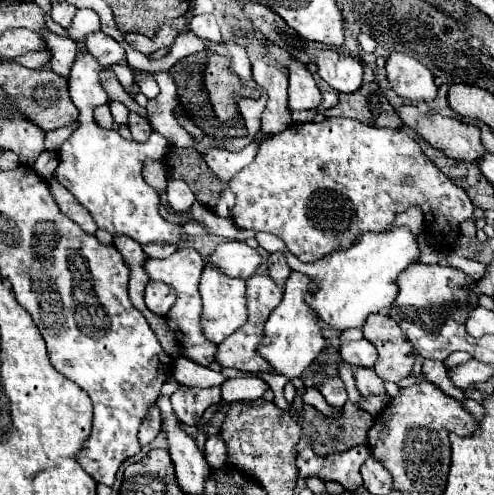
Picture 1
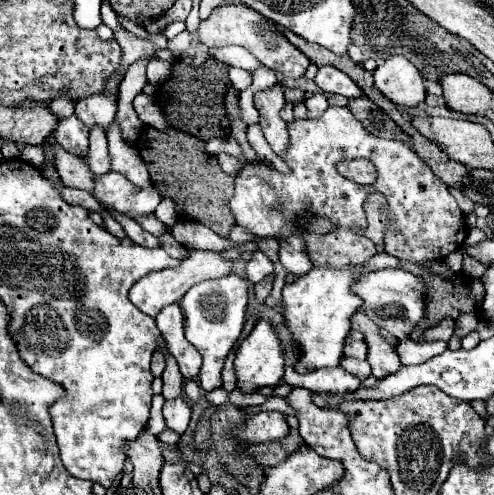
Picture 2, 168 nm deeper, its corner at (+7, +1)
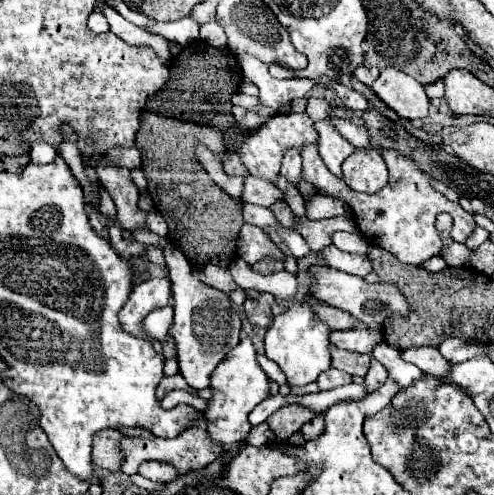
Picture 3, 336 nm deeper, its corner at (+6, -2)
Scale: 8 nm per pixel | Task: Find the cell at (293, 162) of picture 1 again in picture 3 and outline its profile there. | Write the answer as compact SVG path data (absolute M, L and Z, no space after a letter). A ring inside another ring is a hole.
M333 117L331 119L331 125L337 129L337 133L341 133L355 149L375 149L381 153L387 169L389 169L389 183L373 193L373 195L367 195L367 193L357 193L353 191L351 187L347 187L345 181L341 181L339 177L335 177L323 163L323 159L319 157L319 151L317 151L317 145L313 143L307 143L303 149L301 149L301 159L303 159L303 179L307 183L313 185L315 193L321 193L321 195L327 195L327 197L333 197L333 199L341 199L349 213L353 215L355 223L359 225L359 231L373 243L373 245L379 245L383 249L387 249L391 255L395 255L401 263L407 263L407 265L417 265L421 267L425 261L429 261L431 257L435 255L441 255L441 249L443 249L443 241L441 241L441 235L435 227L435 221L437 221L437 215L439 213L449 213L453 217L453 229L451 229L451 239L457 241L457 243L465 243L465 239L471 235L471 231L475 229L475 221L473 221L473 215L463 211L463 207L459 203L451 203L445 195L441 195L429 181L429 175L423 173L411 159L403 157L401 153L397 151L391 151L391 149L383 149L379 147L377 143L373 143L367 135L367 129L365 125L357 125L357 123L351 123L347 119L341 119L341 117Z

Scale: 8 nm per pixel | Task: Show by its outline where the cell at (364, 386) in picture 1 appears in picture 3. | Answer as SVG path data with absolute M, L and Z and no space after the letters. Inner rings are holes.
M333 347L333 363L331 365L335 369L343 369L351 375L365 377L369 371L369 363L371 363L371 355L357 355L357 353L349 353L349 351Z

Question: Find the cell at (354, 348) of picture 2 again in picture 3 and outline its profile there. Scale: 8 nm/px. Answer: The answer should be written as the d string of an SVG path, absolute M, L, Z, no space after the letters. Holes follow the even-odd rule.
M357 327L353 331L333 331L331 343L339 349L347 349L353 353L371 353L377 343L383 341L383 335L379 329L369 327Z

